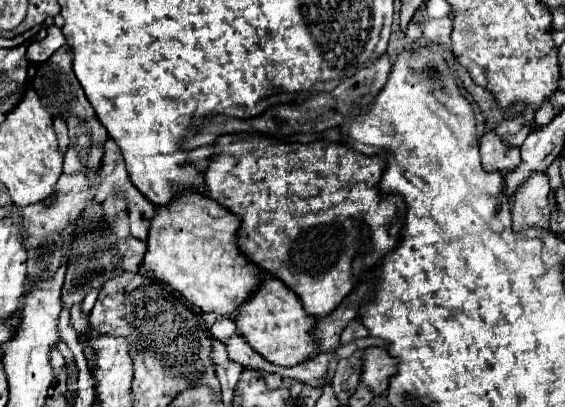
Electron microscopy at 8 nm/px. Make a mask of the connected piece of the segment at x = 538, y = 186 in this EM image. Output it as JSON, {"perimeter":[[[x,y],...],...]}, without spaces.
{"perimeter":[[[535,173],[533,177],[529,177],[529,181],[523,183],[523,187],[519,187],[513,207],[511,207],[511,215],[513,215],[513,231],[521,231],[521,229],[549,229],[549,181],[545,173]]]}

